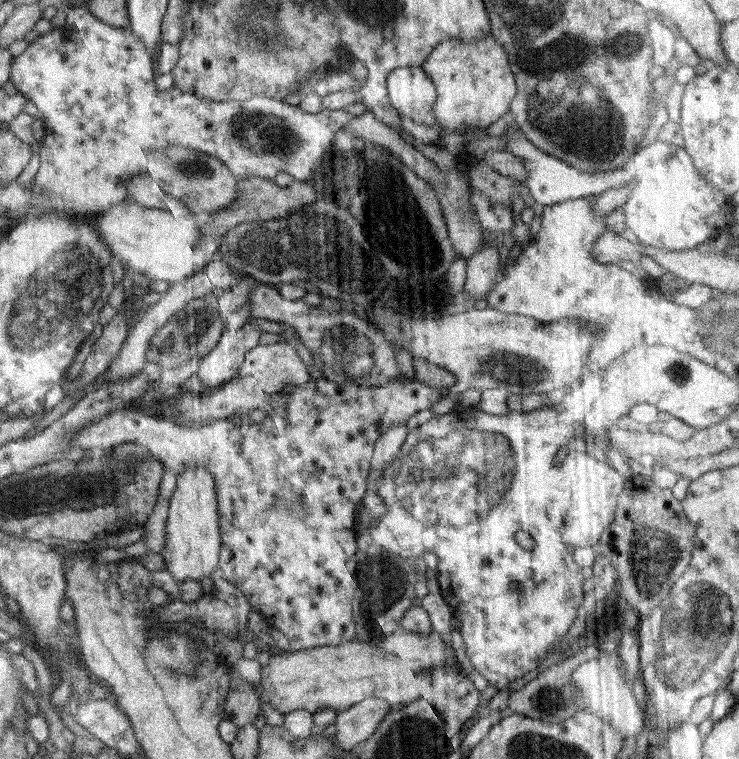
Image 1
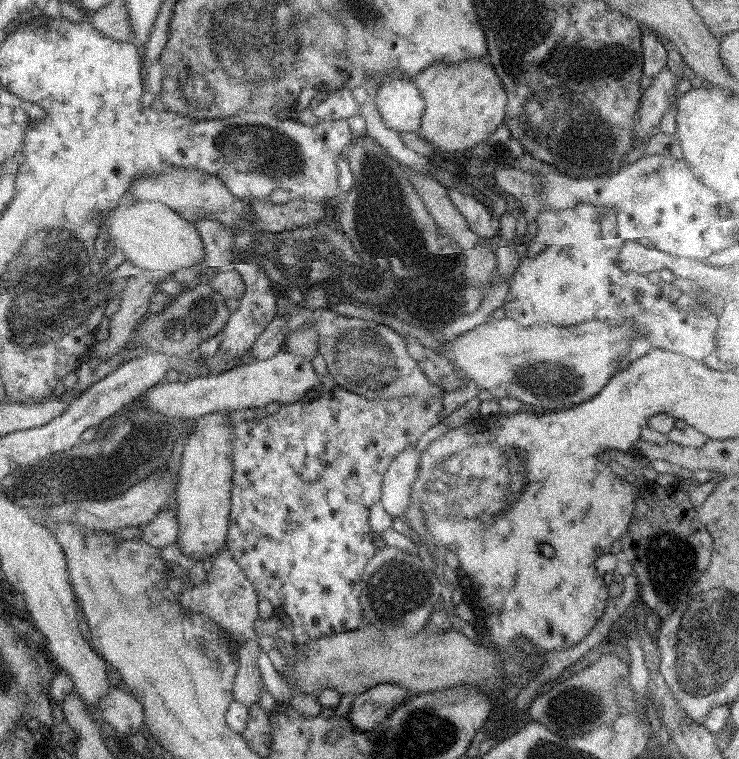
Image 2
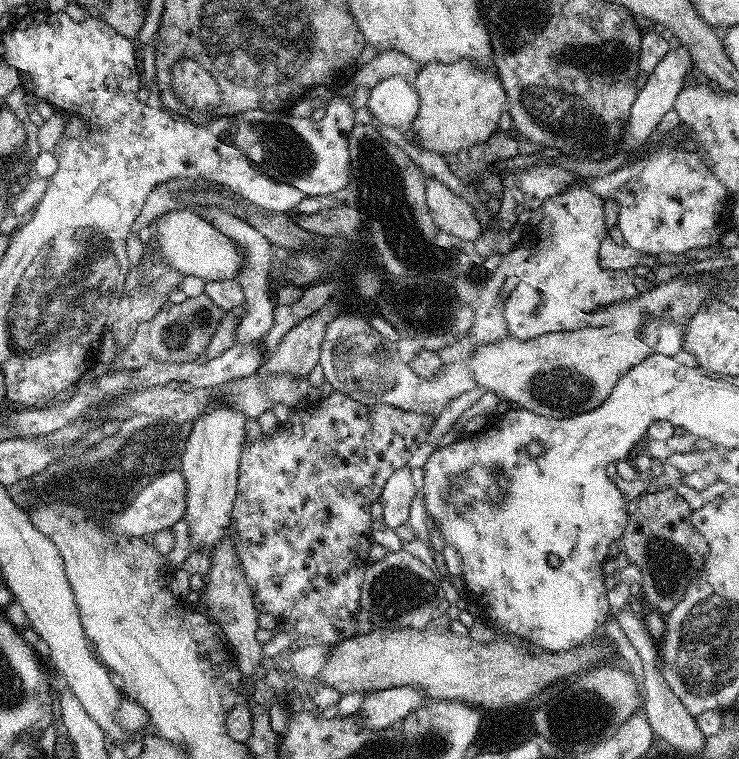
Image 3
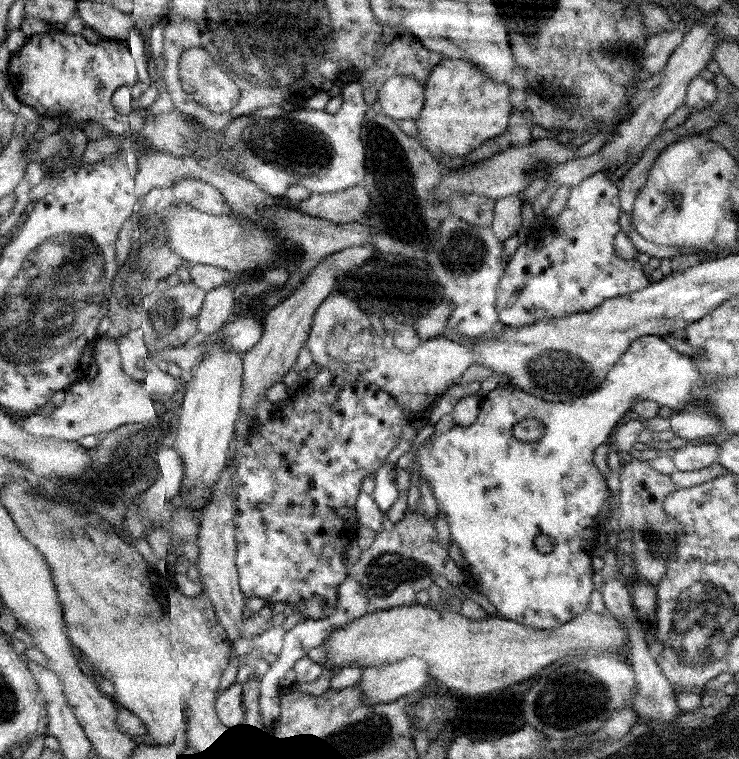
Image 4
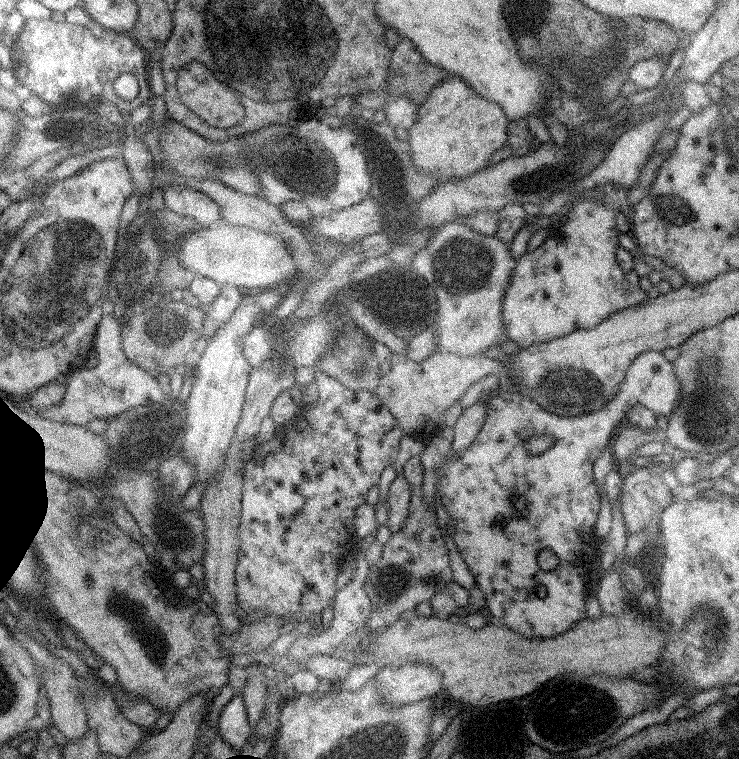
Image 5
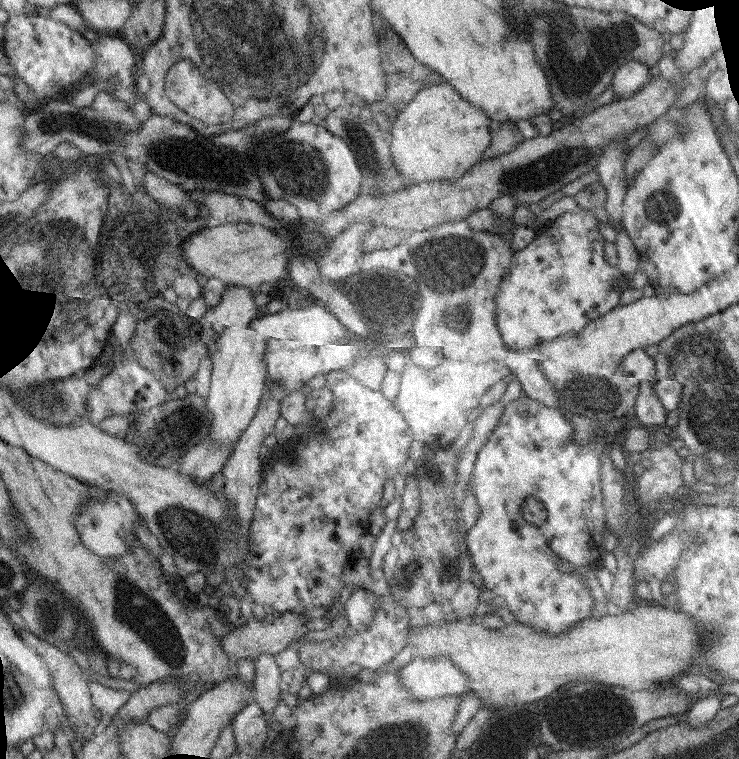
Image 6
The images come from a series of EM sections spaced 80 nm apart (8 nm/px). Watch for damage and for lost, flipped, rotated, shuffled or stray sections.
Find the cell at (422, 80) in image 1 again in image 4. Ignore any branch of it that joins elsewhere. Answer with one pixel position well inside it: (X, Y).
(403, 99)

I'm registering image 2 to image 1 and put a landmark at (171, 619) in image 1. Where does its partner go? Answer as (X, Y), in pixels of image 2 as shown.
(178, 607)

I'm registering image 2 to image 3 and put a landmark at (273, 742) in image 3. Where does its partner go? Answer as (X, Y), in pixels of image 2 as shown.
(274, 735)

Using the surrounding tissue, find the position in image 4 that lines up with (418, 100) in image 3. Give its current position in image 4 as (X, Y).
(430, 92)

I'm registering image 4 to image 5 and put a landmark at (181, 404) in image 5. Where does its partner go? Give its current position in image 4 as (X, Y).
(181, 391)

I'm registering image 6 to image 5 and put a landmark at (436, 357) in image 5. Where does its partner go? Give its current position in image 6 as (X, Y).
(449, 360)

